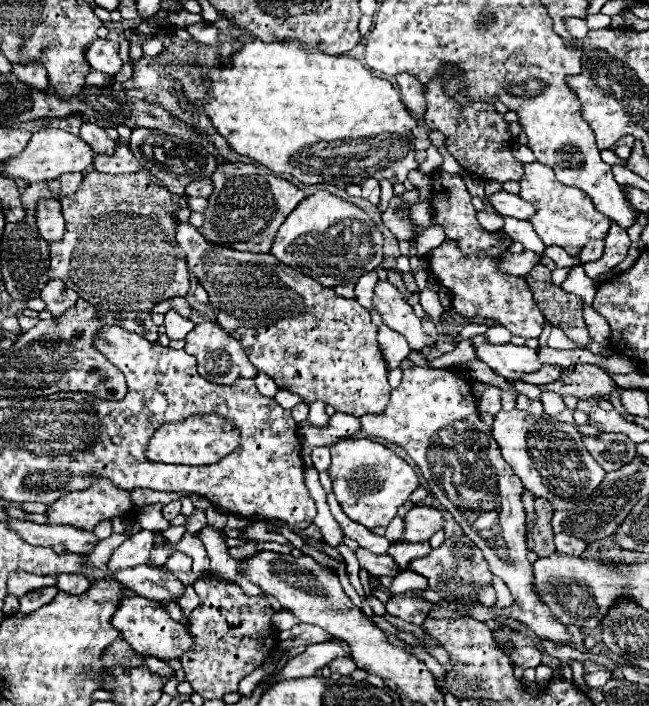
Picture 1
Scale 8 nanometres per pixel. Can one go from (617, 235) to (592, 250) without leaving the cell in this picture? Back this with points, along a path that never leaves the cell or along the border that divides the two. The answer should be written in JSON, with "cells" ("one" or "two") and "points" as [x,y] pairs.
{"cells":"two","points":[[581,264],[586,264],[586,262],[593,262],[599,260],[602,257],[605,248],[604,239]]}

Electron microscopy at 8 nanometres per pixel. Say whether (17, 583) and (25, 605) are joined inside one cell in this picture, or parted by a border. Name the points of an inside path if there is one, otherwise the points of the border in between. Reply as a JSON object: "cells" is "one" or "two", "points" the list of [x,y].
{"cells":"two","points":[[19,599],[21,597],[24,597],[24,594],[32,593],[34,590],[44,589],[46,586],[56,585]]}

